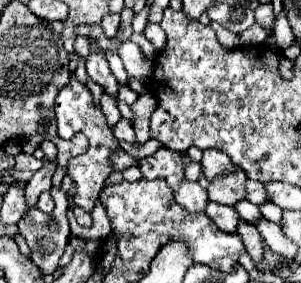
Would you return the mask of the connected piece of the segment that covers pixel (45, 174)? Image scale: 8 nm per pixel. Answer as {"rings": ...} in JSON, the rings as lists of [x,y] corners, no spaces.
{"rings":[[[44,159],[44,165],[42,169],[38,169],[34,173],[34,177],[28,181],[28,187],[26,187],[26,199],[28,199],[28,205],[34,207],[38,197],[40,197],[40,191],[48,191],[52,187],[52,175],[56,171],[56,165],[58,161],[50,161],[50,159]]]}

